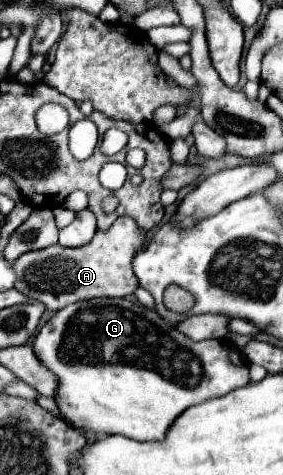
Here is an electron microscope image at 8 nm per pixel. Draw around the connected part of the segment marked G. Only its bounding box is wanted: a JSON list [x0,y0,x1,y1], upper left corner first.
[32,299,248,441]

